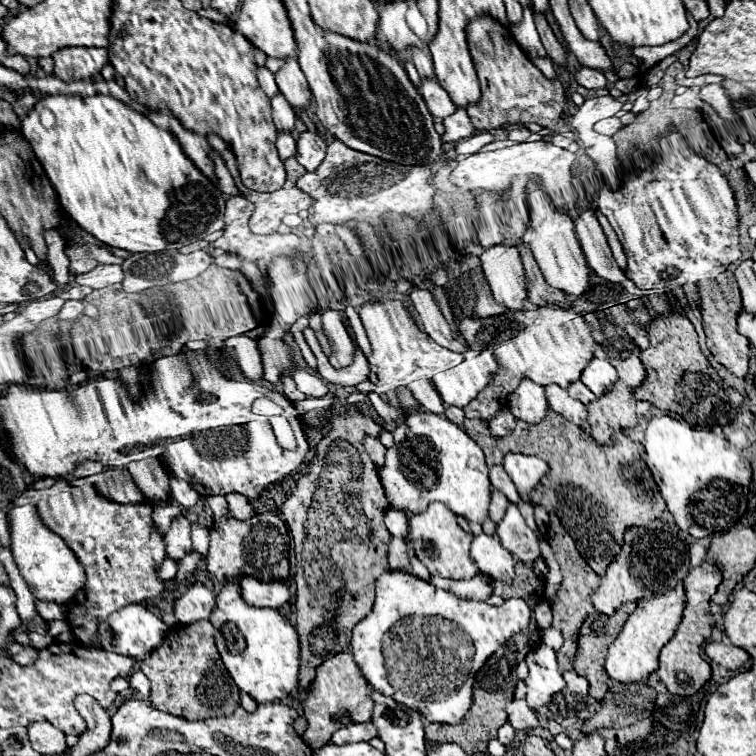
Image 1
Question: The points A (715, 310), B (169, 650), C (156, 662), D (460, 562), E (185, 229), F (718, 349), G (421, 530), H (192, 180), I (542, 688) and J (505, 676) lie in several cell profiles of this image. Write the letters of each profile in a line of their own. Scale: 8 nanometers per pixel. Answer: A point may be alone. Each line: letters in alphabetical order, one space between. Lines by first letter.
A F
B C
D G
E H
I
J

